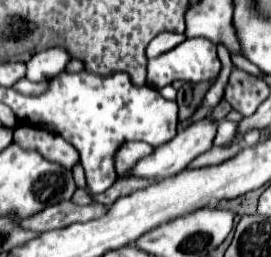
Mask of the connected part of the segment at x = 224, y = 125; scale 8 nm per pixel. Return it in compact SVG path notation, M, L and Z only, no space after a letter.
M220 121L220 133L214 139L214 145L228 145L238 135L238 125L230 121Z

